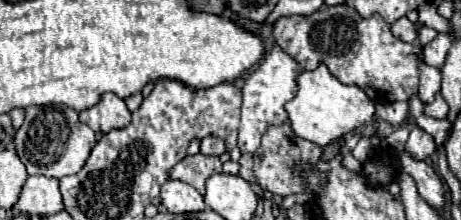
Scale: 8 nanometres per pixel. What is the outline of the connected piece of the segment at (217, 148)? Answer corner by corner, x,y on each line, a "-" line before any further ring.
206,136
202,142
200,142
200,154
206,154
206,156
220,156
226,152
226,144
222,144
222,140
218,140
216,136

